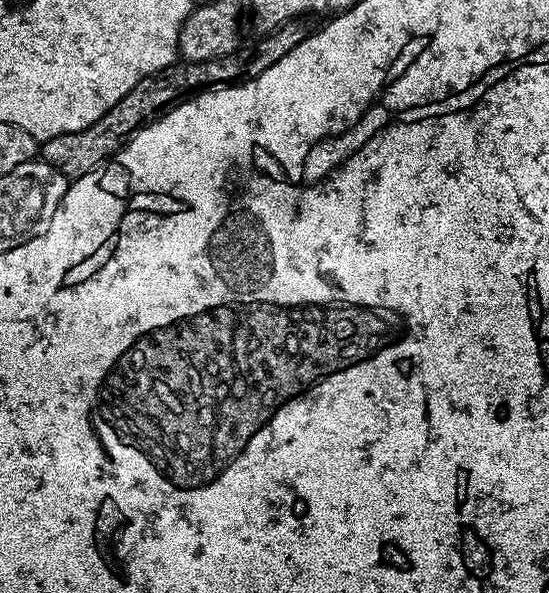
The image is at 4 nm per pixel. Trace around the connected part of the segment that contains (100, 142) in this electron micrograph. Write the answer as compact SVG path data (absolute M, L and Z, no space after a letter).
M299 19L281 24L274 31L261 35L257 44L241 47L229 56L220 56L217 60L203 60L202 62L177 62L165 68L162 72L155 72L148 76L122 102L118 102L98 122L88 128L74 130L70 134L58 134L54 138L43 141L42 158L52 168L58 169L69 181L82 178L90 170L94 170L104 161L110 160L117 148L125 148L136 133L141 132L156 120L162 119L170 110L182 106L182 102L192 100L199 92L209 91L213 86L231 86L237 82L252 80L262 70L270 70L278 58L286 58L294 46L298 46L309 35L310 28Z

